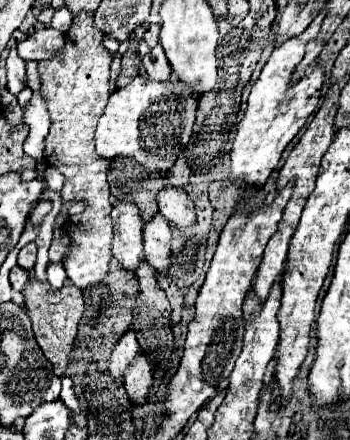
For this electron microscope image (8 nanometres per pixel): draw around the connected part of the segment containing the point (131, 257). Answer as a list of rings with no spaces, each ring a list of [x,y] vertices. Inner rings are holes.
[[[118,200],[112,206],[112,222],[112,254],[128,270],[136,270],[142,256],[142,218],[138,206],[128,200]]]

